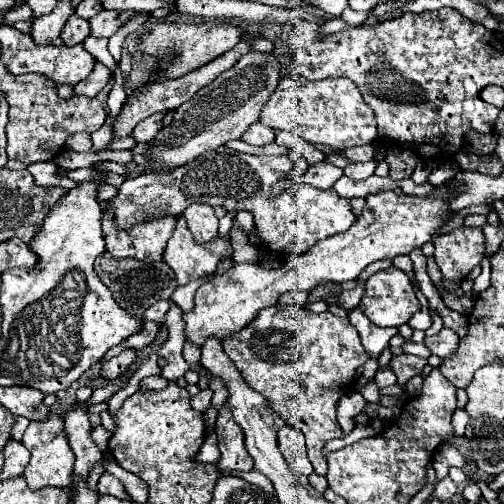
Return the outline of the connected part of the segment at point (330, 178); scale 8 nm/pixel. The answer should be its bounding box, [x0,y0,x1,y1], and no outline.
[301,161,343,189]

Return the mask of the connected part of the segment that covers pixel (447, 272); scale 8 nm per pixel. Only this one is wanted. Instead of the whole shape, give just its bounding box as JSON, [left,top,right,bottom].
[433,227,485,283]

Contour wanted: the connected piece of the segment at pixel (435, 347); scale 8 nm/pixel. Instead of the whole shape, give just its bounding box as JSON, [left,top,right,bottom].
[425,327,459,359]

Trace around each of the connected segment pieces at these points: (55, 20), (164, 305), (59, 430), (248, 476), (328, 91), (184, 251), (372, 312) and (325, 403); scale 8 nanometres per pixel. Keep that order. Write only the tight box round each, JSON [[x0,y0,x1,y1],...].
[[31,1,75,45],[145,301,171,327],[23,413,75,489],[232,469,275,495],[261,75,377,149],[163,217,233,287],[361,269,421,327],[223,305,369,475]]

